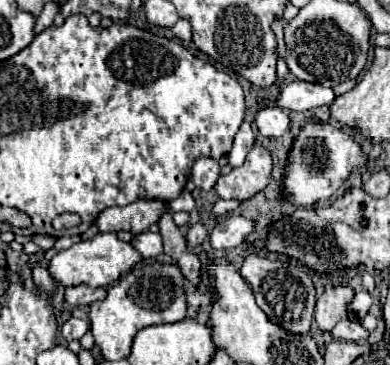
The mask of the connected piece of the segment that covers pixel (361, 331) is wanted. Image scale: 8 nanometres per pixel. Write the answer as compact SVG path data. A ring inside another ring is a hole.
M350 319L340 321L332 331L332 337L346 339L346 341L362 341L362 339L368 339L368 335L370 331L366 331L360 321L350 321Z

